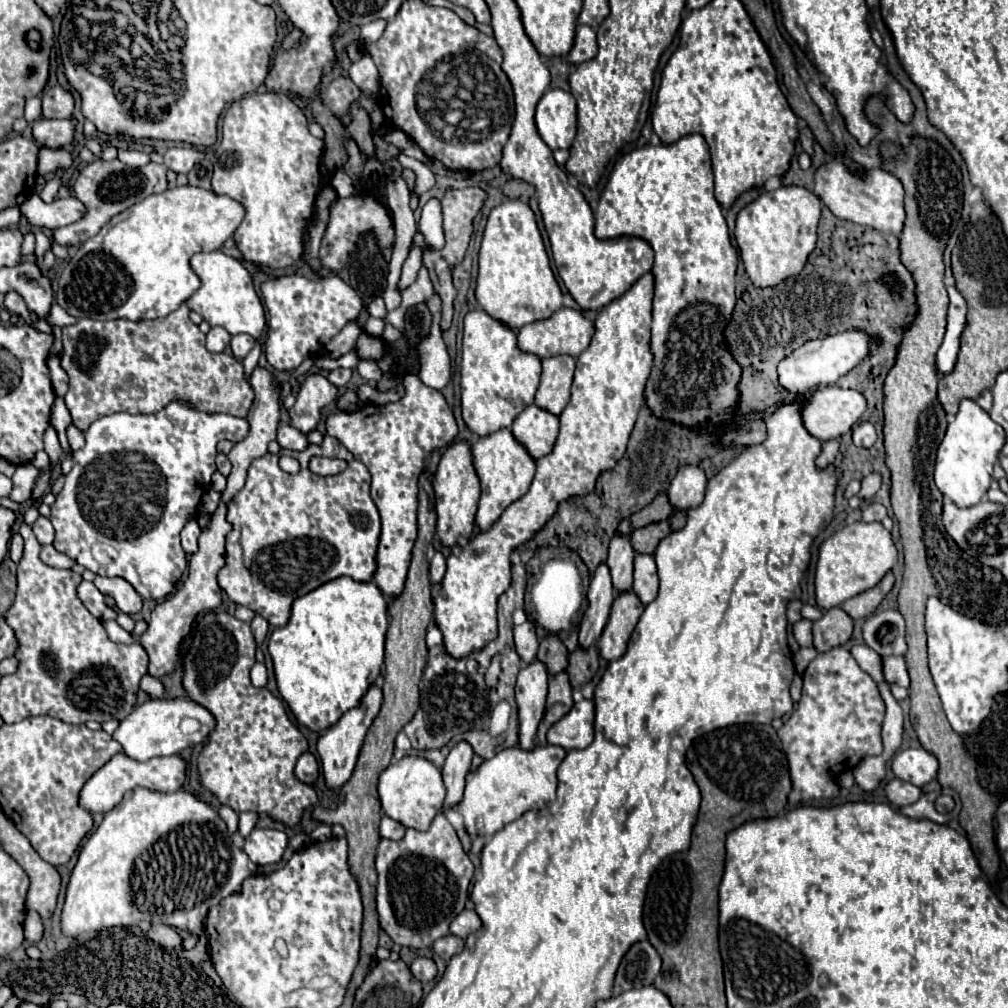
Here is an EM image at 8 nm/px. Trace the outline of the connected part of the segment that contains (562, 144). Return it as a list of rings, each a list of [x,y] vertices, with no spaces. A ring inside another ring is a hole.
[[[561,88],[547,90],[537,104],[535,122],[541,138],[551,150],[569,148],[577,130],[575,98]]]

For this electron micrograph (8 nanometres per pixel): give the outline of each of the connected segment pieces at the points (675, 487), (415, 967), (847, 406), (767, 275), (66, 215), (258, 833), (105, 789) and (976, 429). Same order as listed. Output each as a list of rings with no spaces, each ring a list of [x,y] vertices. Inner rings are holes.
[[[685,464],[677,470],[677,476],[673,478],[667,496],[677,510],[689,510],[691,506],[699,506],[699,502],[703,502],[705,484],[707,478],[701,466]]]
[[[417,958],[411,964],[411,972],[415,974],[415,978],[419,978],[421,982],[431,982],[437,976],[437,966],[431,958]]]
[[[827,386],[805,400],[801,416],[803,424],[819,440],[831,440],[853,428],[863,416],[867,400],[857,390]]]
[[[795,184],[779,186],[773,192],[763,192],[737,214],[735,240],[745,264],[745,270],[755,286],[777,286],[783,278],[799,274],[803,262],[815,248],[815,222],[819,222],[821,200]]]
[[[31,194],[19,208],[21,216],[27,218],[29,226],[49,230],[73,224],[83,216],[83,204],[75,196],[55,198],[47,204],[39,198],[39,194]]]
[[[255,828],[251,836],[245,840],[247,856],[259,866],[279,862],[283,858],[285,848],[287,848],[287,834],[283,830]]]
[[[119,752],[85,782],[85,786],[79,792],[79,806],[89,810],[91,814],[105,814],[123,800],[123,794],[127,790],[141,786],[155,792],[175,792],[183,786],[183,782],[185,782],[185,762],[177,754],[171,758],[151,758],[147,762],[135,762],[127,758],[123,752]]]
[[[963,400],[937,450],[935,484],[941,490],[941,494],[955,502],[959,508],[969,508],[981,502],[991,486],[993,466],[999,458],[1003,442],[1005,430],[999,424],[995,424],[977,402]]]

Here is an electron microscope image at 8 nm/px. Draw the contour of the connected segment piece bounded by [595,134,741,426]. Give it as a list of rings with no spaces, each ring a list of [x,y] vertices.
[[[687,134],[683,138],[679,138],[677,142],[671,144],[647,144],[643,148],[635,148],[629,154],[623,154],[611,174],[609,180],[603,188],[603,192],[599,194],[597,200],[597,210],[595,210],[595,236],[599,240],[607,240],[607,238],[617,238],[617,236],[639,236],[643,240],[647,240],[653,250],[655,250],[655,266],[653,266],[653,274],[655,274],[655,298],[653,298],[653,324],[651,324],[651,352],[653,352],[653,370],[651,376],[647,380],[647,388],[645,388],[645,400],[647,406],[651,406],[651,410],[655,410],[655,414],[659,414],[659,418],[675,418],[675,422],[685,424],[685,426],[697,426],[701,422],[731,422],[731,412],[733,412],[733,404],[735,398],[739,398],[739,364],[735,362],[735,358],[731,358],[731,354],[727,354],[727,346],[723,346],[723,330],[727,326],[727,322],[731,320],[731,310],[735,306],[735,270],[737,270],[737,252],[731,246],[729,240],[729,230],[721,212],[721,204],[715,200],[713,196],[713,172],[711,172],[711,158],[709,158],[709,146],[705,142],[705,138],[701,134]]]

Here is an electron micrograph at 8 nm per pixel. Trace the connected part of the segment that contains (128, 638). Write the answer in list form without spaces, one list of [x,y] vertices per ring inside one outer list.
[[[107,620],[107,622],[103,622],[103,626],[105,626],[105,630],[113,642],[123,642],[123,644],[133,642],[133,636],[129,632],[125,632],[115,620]]]

